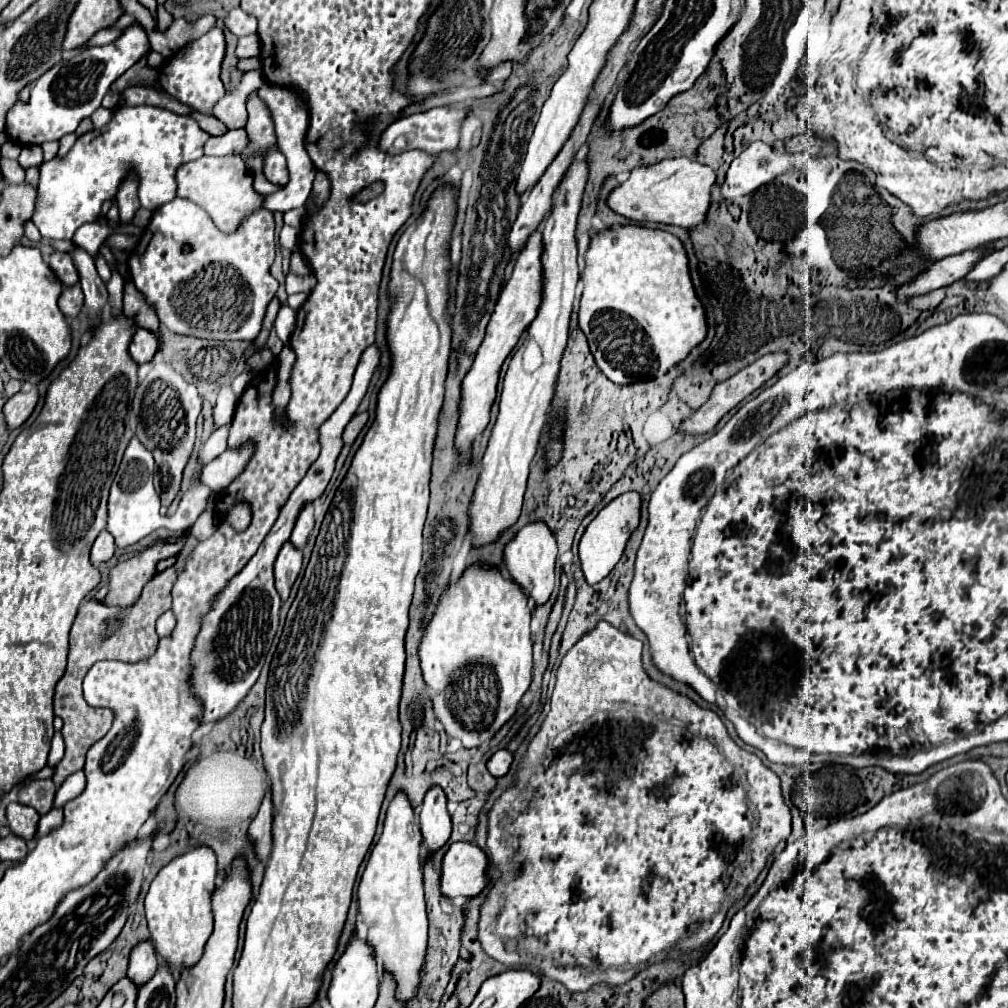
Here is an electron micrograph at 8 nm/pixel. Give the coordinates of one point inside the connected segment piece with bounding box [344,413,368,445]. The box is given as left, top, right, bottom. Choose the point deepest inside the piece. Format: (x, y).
(357, 424)

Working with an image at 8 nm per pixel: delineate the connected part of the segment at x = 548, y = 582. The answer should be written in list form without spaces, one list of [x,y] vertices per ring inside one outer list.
[[[528,523],[526,527],[522,527],[518,531],[516,539],[506,545],[506,553],[504,553],[506,569],[512,577],[512,581],[516,581],[522,587],[522,591],[526,593],[528,603],[530,603],[532,609],[544,605],[552,595],[556,555],[558,555],[556,539],[544,523]]]

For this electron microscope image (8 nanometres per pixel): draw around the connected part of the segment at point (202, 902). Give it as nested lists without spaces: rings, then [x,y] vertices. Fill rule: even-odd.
[[[208,847],[192,849],[172,859],[152,881],[146,895],[146,919],[158,961],[168,965],[174,975],[194,967],[202,957],[204,945],[212,935],[210,897],[216,889],[216,855]]]

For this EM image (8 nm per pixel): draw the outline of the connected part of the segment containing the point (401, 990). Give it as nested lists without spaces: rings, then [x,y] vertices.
[[[398,793],[388,807],[384,831],[370,853],[368,865],[364,869],[358,887],[358,909],[360,909],[360,919],[368,929],[368,943],[380,967],[380,975],[390,975],[394,979],[396,999],[408,1005],[418,995],[420,973],[424,967],[424,955],[428,945],[428,919],[426,919],[426,901],[424,901],[424,883],[422,883],[422,835],[416,825],[416,811],[410,807],[410,801],[406,799],[404,793]]]

